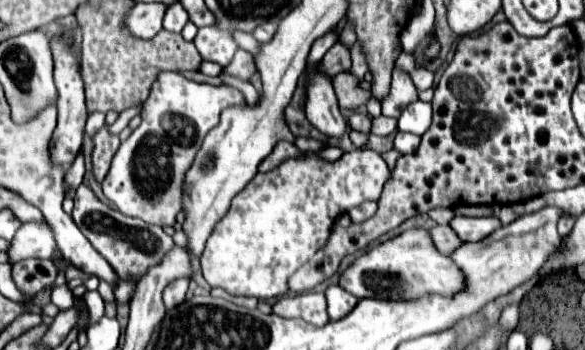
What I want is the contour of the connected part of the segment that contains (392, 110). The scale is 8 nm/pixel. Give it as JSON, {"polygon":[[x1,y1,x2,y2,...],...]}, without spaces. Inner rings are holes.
{"polygon":[[395,67,391,89,389,89,387,97,383,99,383,115,397,119,401,115,401,111,413,101,417,101,417,89,411,81,411,75,407,71]]}

